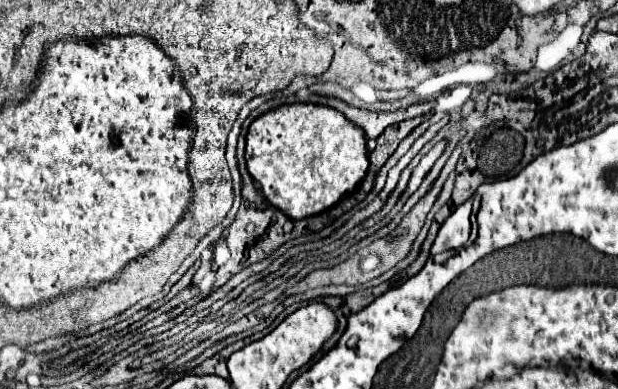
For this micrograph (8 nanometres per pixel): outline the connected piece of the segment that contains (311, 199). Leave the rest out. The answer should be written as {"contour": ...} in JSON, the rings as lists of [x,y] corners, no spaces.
{"contour":[[[310,102],[284,104],[250,124],[246,164],[266,200],[286,216],[300,220],[328,210],[364,178],[368,170],[366,136],[334,108]]]}

